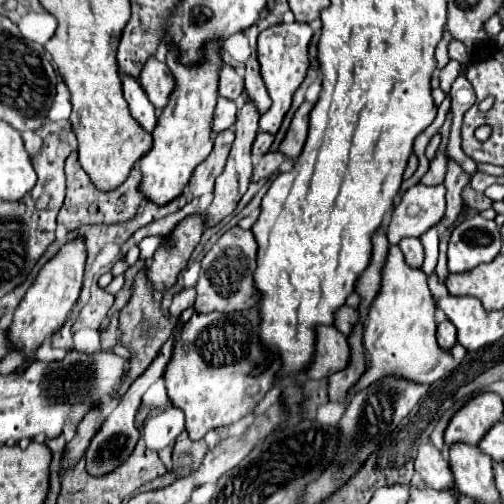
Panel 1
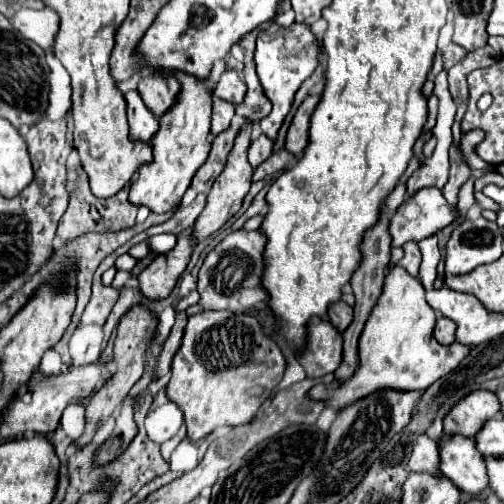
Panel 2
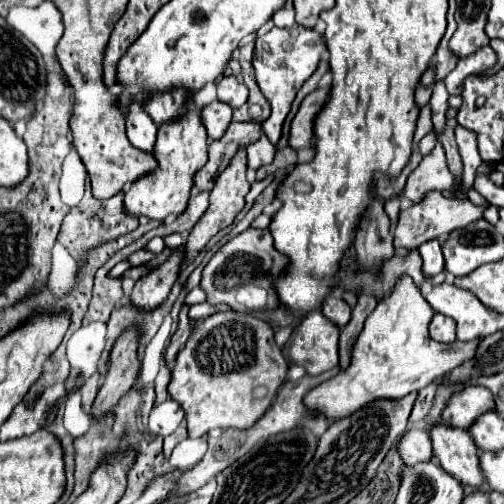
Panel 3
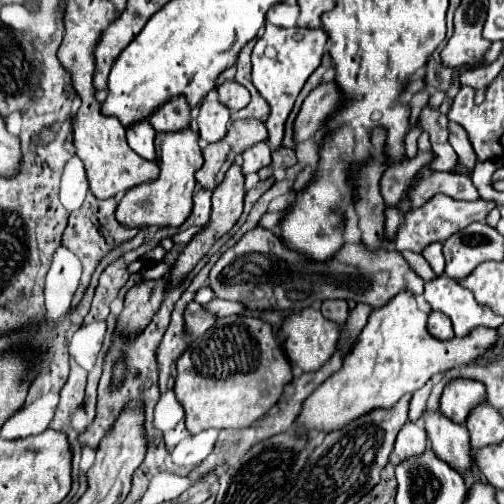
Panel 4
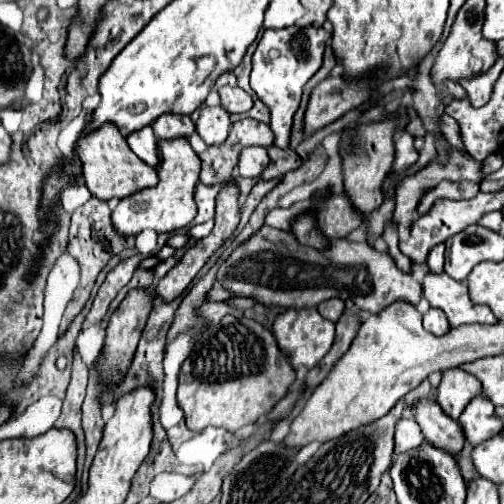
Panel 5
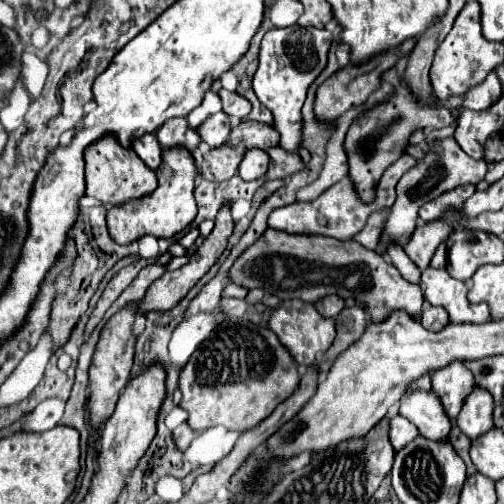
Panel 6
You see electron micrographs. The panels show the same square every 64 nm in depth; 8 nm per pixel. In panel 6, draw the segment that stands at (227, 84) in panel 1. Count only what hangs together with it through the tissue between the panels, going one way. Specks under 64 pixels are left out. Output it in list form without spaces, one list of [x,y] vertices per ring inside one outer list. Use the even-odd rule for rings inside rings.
[[[222,88],[218,94],[220,94],[220,98],[222,98],[224,112],[226,112],[228,116],[234,116],[234,118],[244,120],[244,118],[250,114],[252,104],[250,104],[244,96],[240,96],[238,92],[230,92],[230,90],[224,90],[224,88]]]

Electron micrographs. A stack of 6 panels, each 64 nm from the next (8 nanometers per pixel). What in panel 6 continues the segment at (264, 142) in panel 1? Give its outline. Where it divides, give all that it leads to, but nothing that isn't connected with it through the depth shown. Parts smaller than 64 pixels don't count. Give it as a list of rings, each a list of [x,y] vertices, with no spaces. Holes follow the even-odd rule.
[[[258,148],[254,150],[248,150],[246,154],[244,154],[244,160],[240,162],[240,168],[238,168],[238,172],[240,172],[240,178],[242,180],[258,180],[258,178],[262,178],[264,174],[266,174],[266,168],[268,168],[268,154],[266,152],[260,152]]]

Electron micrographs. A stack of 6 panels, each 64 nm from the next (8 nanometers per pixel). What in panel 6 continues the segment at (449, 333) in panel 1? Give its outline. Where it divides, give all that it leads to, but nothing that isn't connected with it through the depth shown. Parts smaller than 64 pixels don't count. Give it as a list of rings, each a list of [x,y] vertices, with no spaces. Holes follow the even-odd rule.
[[[428,308],[422,314],[422,326],[430,332],[440,332],[448,326],[448,312],[444,308]]]

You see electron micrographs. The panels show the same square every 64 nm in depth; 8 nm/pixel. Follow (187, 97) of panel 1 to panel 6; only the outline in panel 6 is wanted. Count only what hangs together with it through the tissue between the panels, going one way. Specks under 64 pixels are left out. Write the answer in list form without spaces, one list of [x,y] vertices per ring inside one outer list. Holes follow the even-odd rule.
[[[164,152],[162,164],[156,170],[158,186],[148,196],[140,200],[130,200],[128,204],[118,204],[108,210],[108,232],[118,244],[128,244],[138,240],[144,234],[154,234],[156,238],[172,238],[182,232],[196,218],[196,200],[194,200],[194,180],[198,176],[198,168],[194,164],[194,156],[188,152]]]

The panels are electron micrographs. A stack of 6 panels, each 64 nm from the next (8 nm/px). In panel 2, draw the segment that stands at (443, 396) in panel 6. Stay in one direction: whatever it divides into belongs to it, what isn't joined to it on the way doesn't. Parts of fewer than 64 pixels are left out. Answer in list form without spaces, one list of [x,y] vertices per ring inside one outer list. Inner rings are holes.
[[[476,390],[462,398],[444,418],[444,434],[476,438],[480,428],[500,412],[494,392]]]

